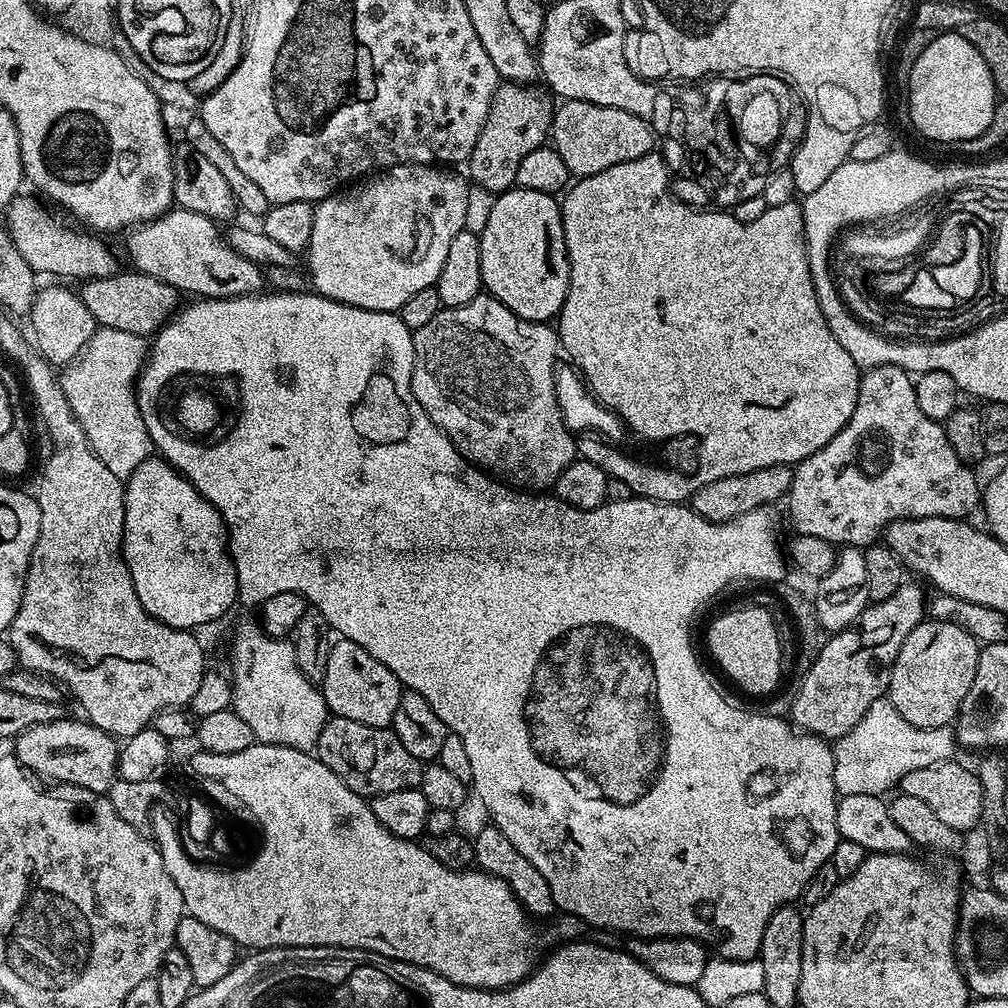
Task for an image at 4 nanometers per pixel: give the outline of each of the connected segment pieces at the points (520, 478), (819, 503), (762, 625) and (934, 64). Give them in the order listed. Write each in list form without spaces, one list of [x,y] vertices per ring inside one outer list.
[[[481,294],[470,302],[466,302],[466,306],[445,308],[444,311],[438,314],[438,318],[433,318],[426,326],[415,329],[412,333],[412,341],[414,342],[414,358],[416,359],[412,367],[414,398],[418,398],[422,410],[426,410],[428,417],[447,434],[450,442],[454,442],[456,449],[470,463],[484,469],[485,472],[495,476],[497,480],[502,480],[504,483],[512,485],[513,488],[537,494],[551,489],[555,485],[556,479],[562,474],[562,470],[566,470],[566,466],[570,466],[578,456],[577,437],[564,424],[563,415],[560,413],[559,404],[555,398],[556,374],[554,369],[558,364],[556,348],[558,352],[561,347],[557,329],[548,322],[523,320],[521,316],[515,316],[502,301],[496,300],[490,295]]]
[[[893,364],[878,366],[867,369],[861,375],[858,386],[858,402],[854,406],[854,414],[850,414],[850,422],[846,422],[846,426],[842,426],[842,430],[838,430],[838,434],[834,434],[834,438],[830,442],[826,442],[826,446],[822,446],[822,450],[810,454],[810,458],[806,458],[801,464],[792,468],[792,485],[786,497],[788,516],[792,519],[793,526],[796,527],[795,531],[801,536],[822,538],[834,546],[867,546],[879,541],[888,525],[895,520],[950,518],[951,520],[963,521],[965,518],[971,517],[968,515],[975,508],[977,511],[982,500],[982,484],[976,481],[976,476],[972,472],[975,471],[960,460],[958,454],[954,454],[954,446],[950,446],[950,438],[946,438],[943,423],[934,418],[926,418],[926,414],[922,414],[916,397],[916,385],[910,373]]]
[[[749,606],[724,612],[708,628],[708,648],[716,664],[752,696],[768,696],[780,684],[780,671],[786,664],[778,642],[777,617],[764,608]]]
[[[959,31],[941,32],[918,54],[918,62],[906,78],[908,116],[928,140],[941,140],[948,146],[955,140],[980,136],[990,126],[998,101],[994,78],[982,62],[982,54],[966,42]]]

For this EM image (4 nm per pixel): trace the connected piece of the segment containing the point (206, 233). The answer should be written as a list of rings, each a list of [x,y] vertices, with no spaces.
[[[173,207],[157,220],[139,225],[127,233],[131,267],[174,286],[181,294],[193,292],[193,297],[205,300],[257,295],[266,284],[265,269],[242,258],[229,247],[222,232],[216,228],[219,228],[217,221],[206,218],[206,214]]]

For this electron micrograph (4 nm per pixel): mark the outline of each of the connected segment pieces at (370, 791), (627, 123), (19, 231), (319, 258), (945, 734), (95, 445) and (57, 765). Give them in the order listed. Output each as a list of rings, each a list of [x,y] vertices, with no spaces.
[[[329,715],[326,726],[322,726],[314,755],[334,774],[338,774],[338,778],[342,778],[354,794],[365,798],[390,794],[393,790],[419,788],[425,770],[422,761],[414,758],[414,754],[398,742],[391,727],[366,726],[362,722],[354,722],[354,718],[334,715]]]
[[[566,100],[555,105],[550,144],[562,154],[569,173],[579,178],[610,170],[610,166],[618,166],[618,162],[642,158],[653,151],[654,133],[651,124],[626,110],[614,110],[585,100]]]
[[[21,194],[10,202],[6,219],[6,231],[8,237],[18,246],[18,251],[22,253],[22,258],[30,262],[30,266],[37,274],[44,272],[48,278],[64,278],[60,276],[73,276],[77,282],[86,280],[97,280],[112,276],[118,270],[116,256],[103,244],[103,239],[95,238],[93,235],[82,232],[71,232],[68,228],[63,228],[42,205],[35,195],[27,196]]]
[[[399,164],[393,168],[385,168],[379,174],[373,175],[363,182],[356,182],[343,190],[337,190],[325,200],[319,201],[314,207],[314,230],[310,230],[310,242],[306,249],[306,257],[308,256],[306,268],[310,273],[311,287],[321,296],[349,304],[355,308],[395,313],[399,313],[402,302],[409,300],[417,290],[433,287],[438,274],[442,274],[442,265],[446,263],[446,253],[450,251],[450,242],[454,239],[454,234],[464,231],[466,194],[470,184],[463,175],[461,175],[462,177],[455,176],[452,172],[455,171],[430,164]]]
[[[885,698],[874,702],[862,722],[854,726],[842,739],[835,741],[834,786],[840,796],[850,794],[870,794],[883,797],[884,792],[891,793],[899,785],[900,779],[910,770],[922,770],[922,766],[934,766],[934,762],[953,759],[957,755],[958,745],[955,731],[947,728],[919,728],[910,726],[891,702]]]
[[[97,327],[92,341],[84,347],[84,351],[63,369],[59,377],[62,390],[66,394],[66,402],[70,402],[70,410],[78,418],[94,454],[102,458],[106,470],[114,474],[122,482],[126,482],[142,466],[142,462],[153,455],[152,439],[142,422],[140,402],[138,399],[138,381],[146,363],[145,337],[126,334],[126,330],[110,330]]]
[[[65,718],[34,726],[15,737],[14,755],[29,773],[60,784],[73,784],[85,788],[88,794],[104,794],[117,779],[118,744],[108,733],[88,723],[87,719]]]

